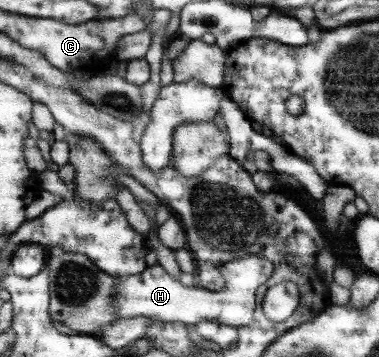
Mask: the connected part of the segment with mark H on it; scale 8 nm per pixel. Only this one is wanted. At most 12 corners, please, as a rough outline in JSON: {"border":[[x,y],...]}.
{"border":[[250,255],[218,264],[221,291],[186,286],[160,264],[118,277],[118,318],[186,326],[253,323],[273,274]]}

